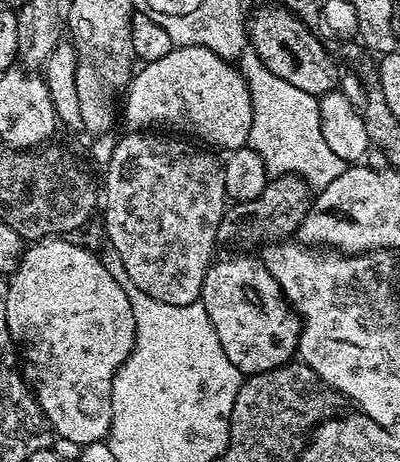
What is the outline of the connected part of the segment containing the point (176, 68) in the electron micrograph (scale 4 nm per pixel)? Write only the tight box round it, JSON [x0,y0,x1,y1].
[124,46,252,150]

